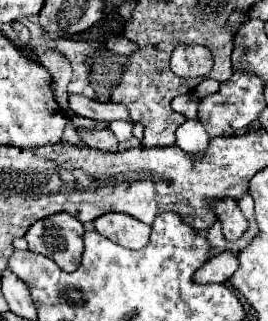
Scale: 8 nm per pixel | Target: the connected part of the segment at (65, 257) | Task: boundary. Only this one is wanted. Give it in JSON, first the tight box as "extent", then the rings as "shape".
{"extent":[25,213,85,271],"shape":[[[57,213],[37,221],[25,233],[29,251],[51,257],[61,269],[73,271],[81,261],[85,227],[69,213]]]}

